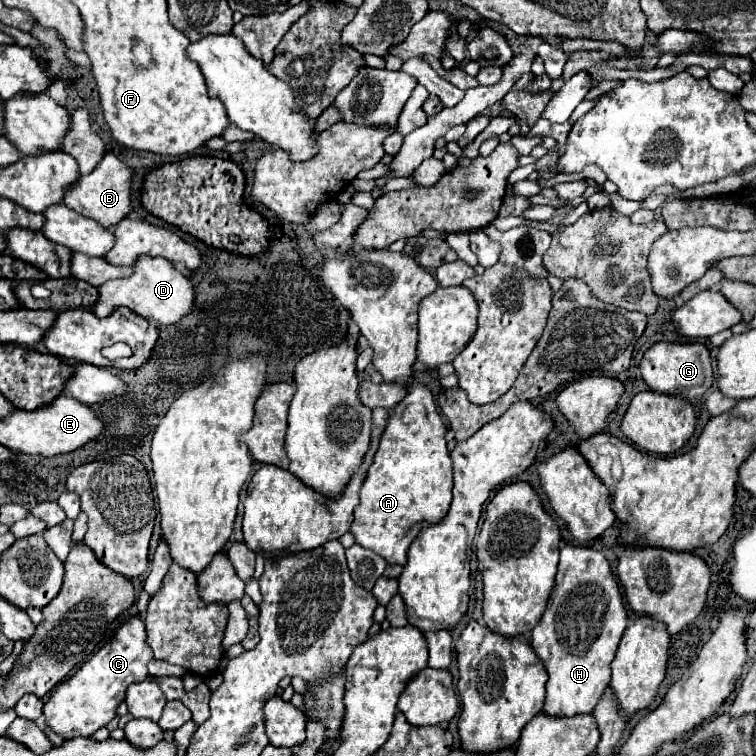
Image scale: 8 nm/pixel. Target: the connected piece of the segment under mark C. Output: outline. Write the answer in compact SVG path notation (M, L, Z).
M140 615L124 621L114 637L90 659L76 675L60 683L50 699L44 703L44 717L48 727L52 727L64 739L92 737L96 729L104 727L116 717L116 707L124 699L124 691L130 683L148 679L148 661L152 661L152 647L146 641L146 629Z

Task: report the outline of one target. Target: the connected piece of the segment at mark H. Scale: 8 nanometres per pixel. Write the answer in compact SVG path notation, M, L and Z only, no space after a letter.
M564 543L556 585L548 597L546 611L532 631L532 647L548 671L544 713L578 715L592 713L610 683L610 663L620 637L628 625L628 611L620 587L606 557L592 549Z

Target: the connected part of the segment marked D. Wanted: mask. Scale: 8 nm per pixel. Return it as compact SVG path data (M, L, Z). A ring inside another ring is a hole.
M138 255L138 259L132 263L130 277L112 279L98 287L98 299L92 305L92 313L104 317L110 315L110 311L116 307L128 307L140 317L154 321L156 325L174 325L178 319L188 315L188 311L192 311L192 299L192 283L178 269L174 269L168 259Z

